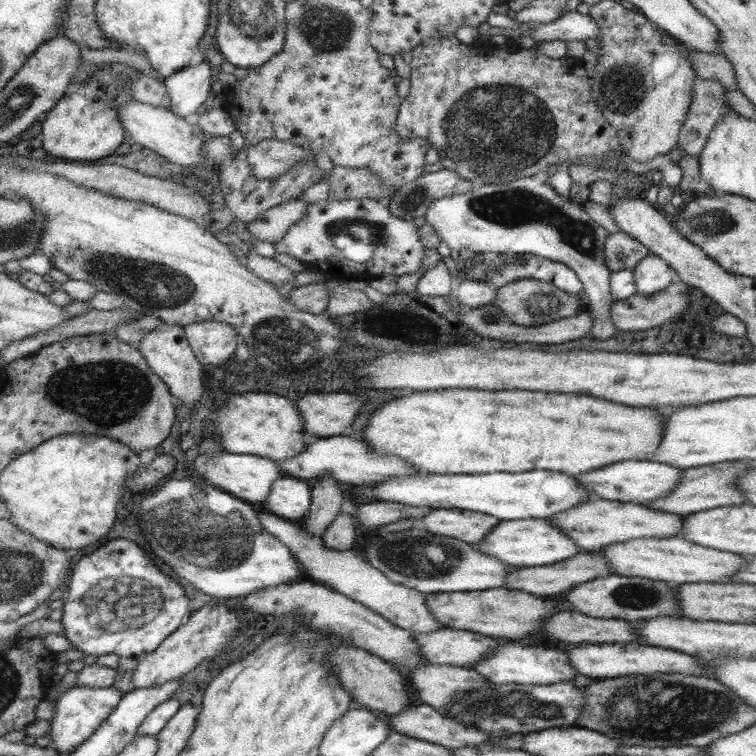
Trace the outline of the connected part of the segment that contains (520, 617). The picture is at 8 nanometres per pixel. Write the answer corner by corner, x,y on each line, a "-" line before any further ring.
503,587
464,593
429,593
425,594
425,606
433,618
453,630
473,631
491,638
507,638
509,641
525,638
527,634
537,632
545,612
555,612
555,602
541,600
525,594
527,591
507,590

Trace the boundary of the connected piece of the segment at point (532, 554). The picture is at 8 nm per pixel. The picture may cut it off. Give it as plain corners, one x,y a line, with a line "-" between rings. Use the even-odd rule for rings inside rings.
547,519
500,521
484,540
473,544
475,545
477,550
484,551
499,562
505,562
514,568
555,565
581,552
577,544
560,527
553,526
553,522
548,522

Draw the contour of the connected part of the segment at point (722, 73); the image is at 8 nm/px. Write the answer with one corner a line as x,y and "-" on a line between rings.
689,51
689,59
696,70
697,77
700,79
711,79
714,82
719,82
726,91
737,88
733,67
721,52
709,54

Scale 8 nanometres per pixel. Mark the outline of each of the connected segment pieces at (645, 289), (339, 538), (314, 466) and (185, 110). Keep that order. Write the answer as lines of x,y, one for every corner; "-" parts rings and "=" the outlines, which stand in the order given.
648,253
633,268
636,294
648,296
670,286
677,280
676,271
657,255
=
346,506
344,510
337,512
331,524
324,528
321,534
321,542
327,550
345,552
353,546
355,540
355,526
353,526
351,508
=
333,436
319,438
317,442
305,446
297,456
289,457
276,462
277,467
285,477
302,479
307,482
310,478
317,479
321,476
331,476
337,482
353,485
377,485
379,481
385,481
385,477
405,477
405,475
417,475
419,472
411,468
411,464
403,462
399,456
393,454
377,454
373,448
367,446
361,440
354,440
347,436
=
207,64
183,67
163,80
169,111
181,118
195,113
211,94
213,76

